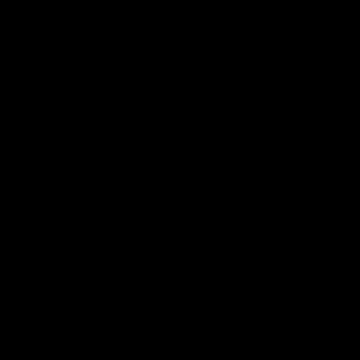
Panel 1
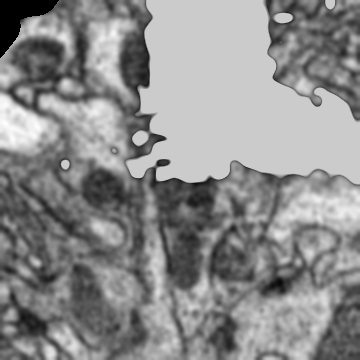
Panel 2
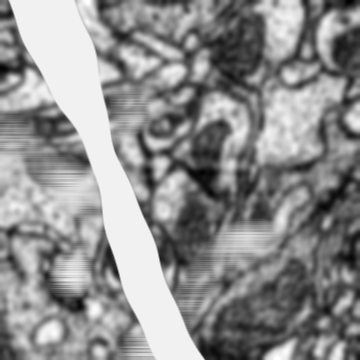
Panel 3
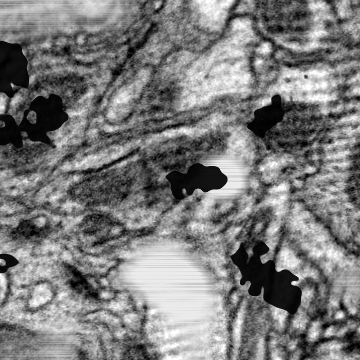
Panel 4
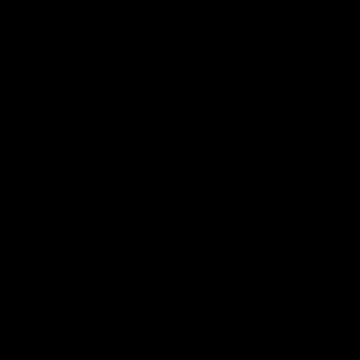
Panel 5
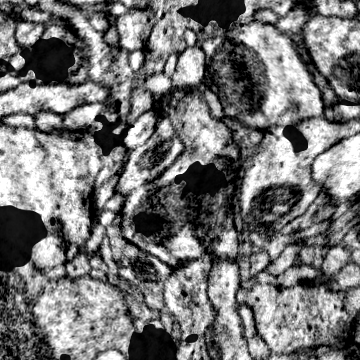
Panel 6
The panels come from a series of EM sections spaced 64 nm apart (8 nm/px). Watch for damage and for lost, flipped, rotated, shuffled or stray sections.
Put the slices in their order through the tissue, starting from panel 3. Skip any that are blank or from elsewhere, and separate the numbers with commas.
3, 4, 2, 6

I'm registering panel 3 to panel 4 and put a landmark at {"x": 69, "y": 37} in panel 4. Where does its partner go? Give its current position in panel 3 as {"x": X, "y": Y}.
{"x": 338, "y": 269}

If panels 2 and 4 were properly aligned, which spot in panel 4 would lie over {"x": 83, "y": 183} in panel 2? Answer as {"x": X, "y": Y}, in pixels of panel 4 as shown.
{"x": 163, "y": 77}

